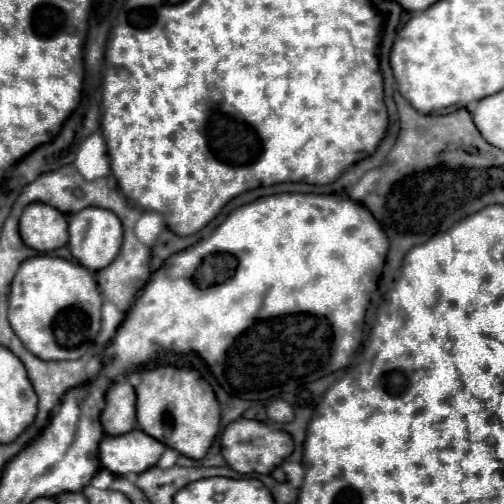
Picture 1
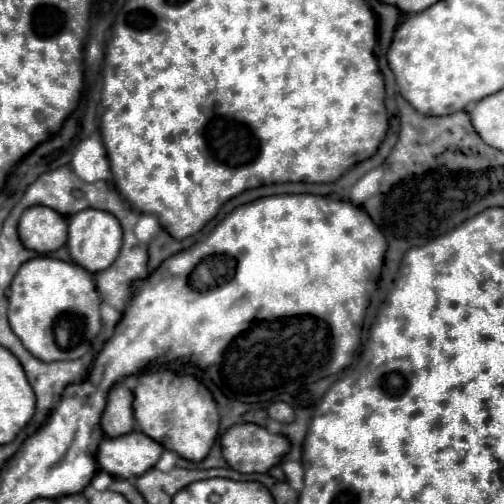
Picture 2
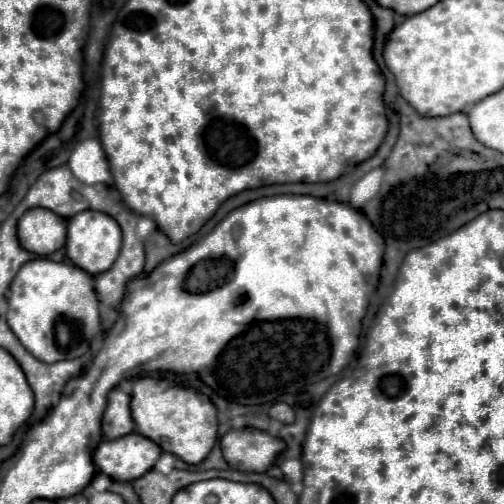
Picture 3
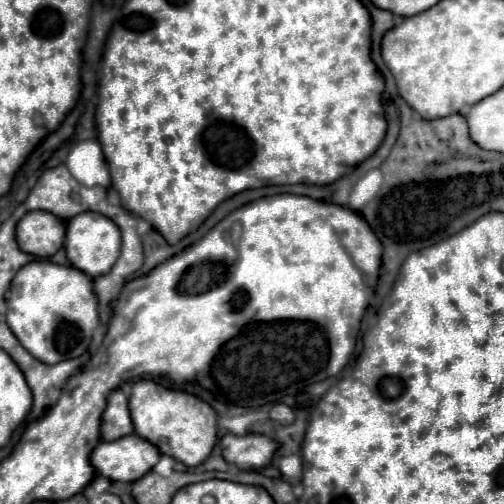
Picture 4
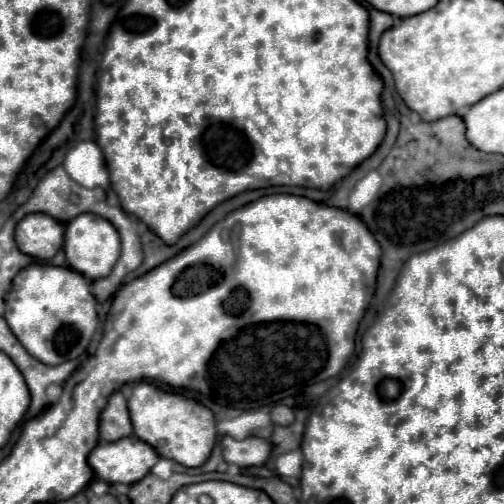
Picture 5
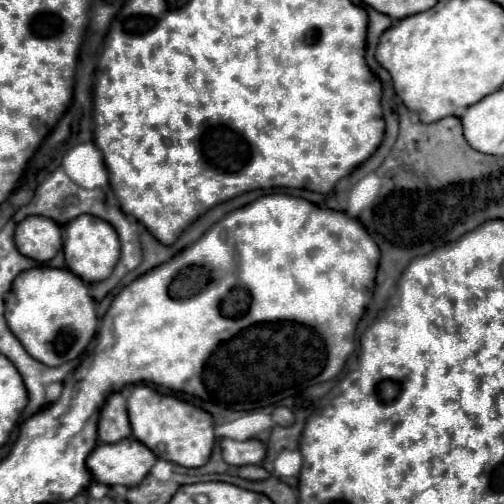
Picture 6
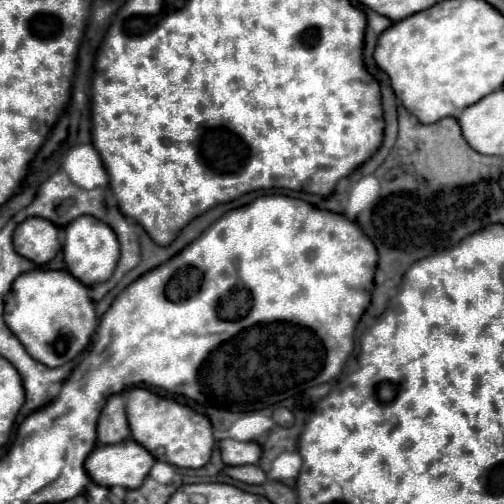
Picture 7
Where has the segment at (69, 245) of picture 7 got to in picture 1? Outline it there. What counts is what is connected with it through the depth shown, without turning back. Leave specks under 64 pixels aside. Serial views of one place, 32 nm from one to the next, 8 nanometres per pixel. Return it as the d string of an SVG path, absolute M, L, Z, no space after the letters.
M84 208L76 214L70 214L68 232L70 232L68 248L72 256L92 272L98 272L108 264L112 264L122 244L122 224L114 212L104 208Z

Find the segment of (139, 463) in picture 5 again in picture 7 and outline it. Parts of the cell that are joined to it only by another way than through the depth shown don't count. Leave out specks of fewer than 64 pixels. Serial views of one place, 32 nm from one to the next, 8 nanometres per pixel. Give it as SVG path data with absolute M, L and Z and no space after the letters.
M128 438L120 444L94 448L84 466L92 482L106 488L122 486L126 490L132 490L140 488L154 462L156 460L146 448Z

